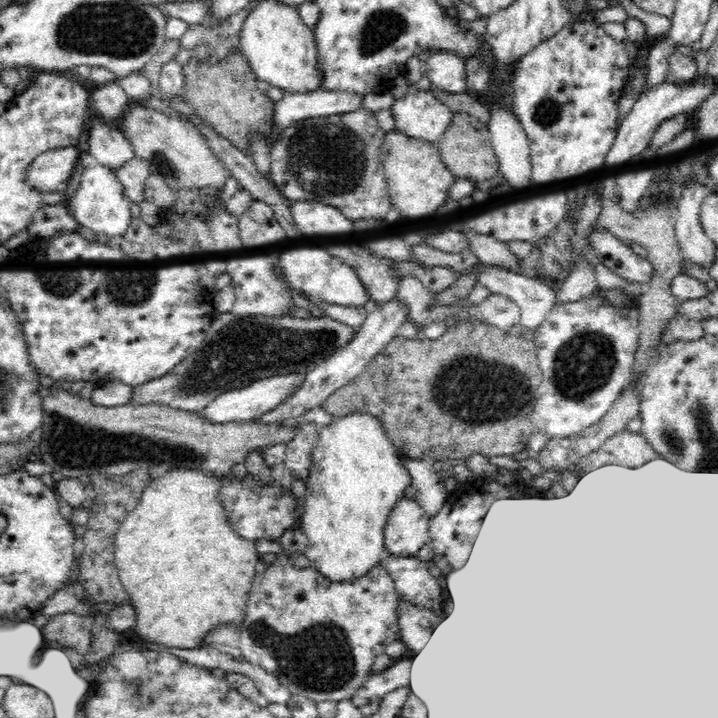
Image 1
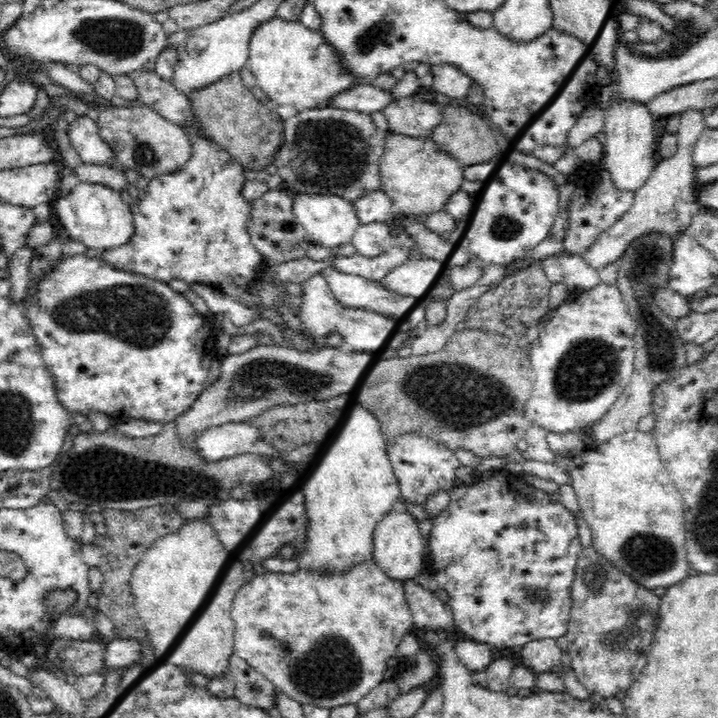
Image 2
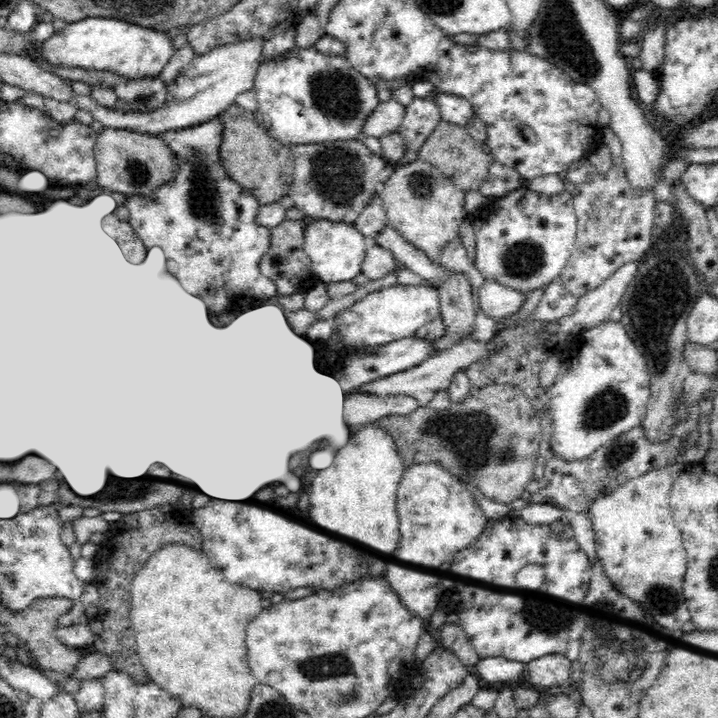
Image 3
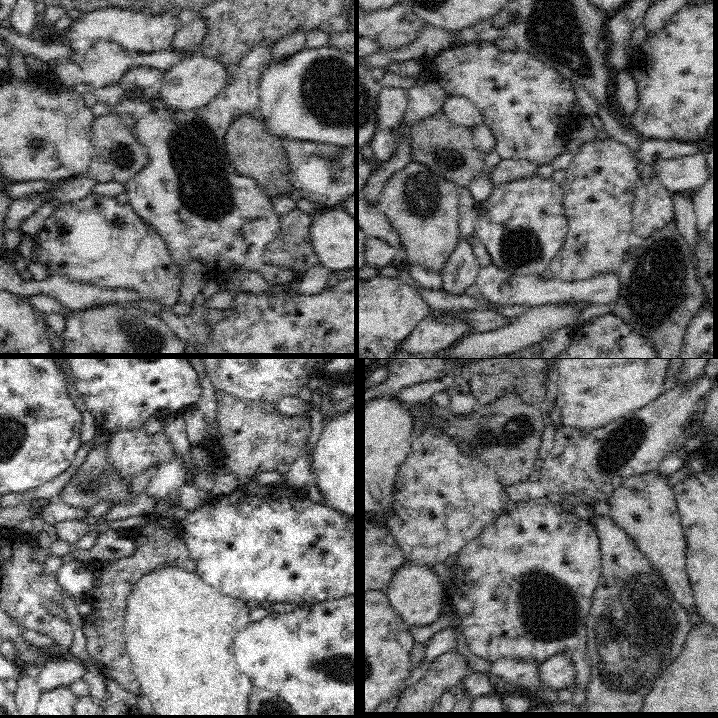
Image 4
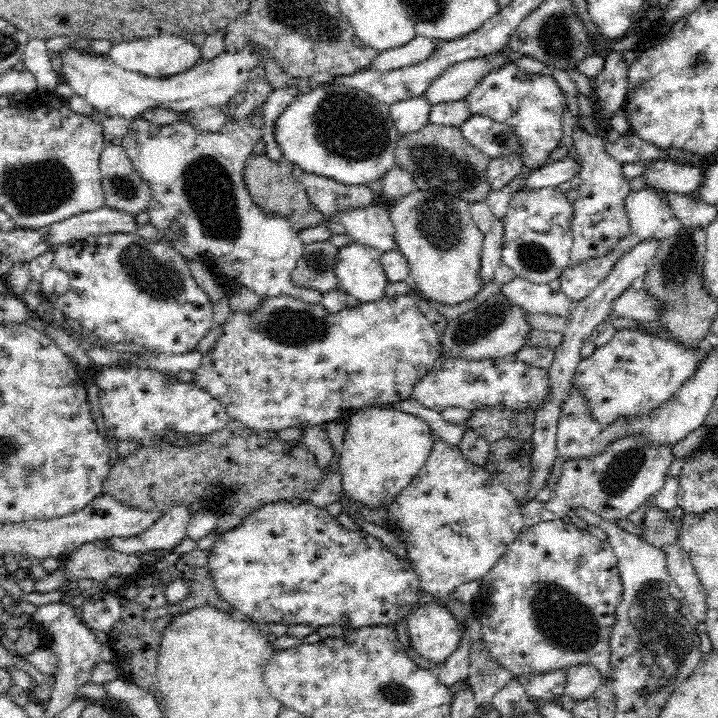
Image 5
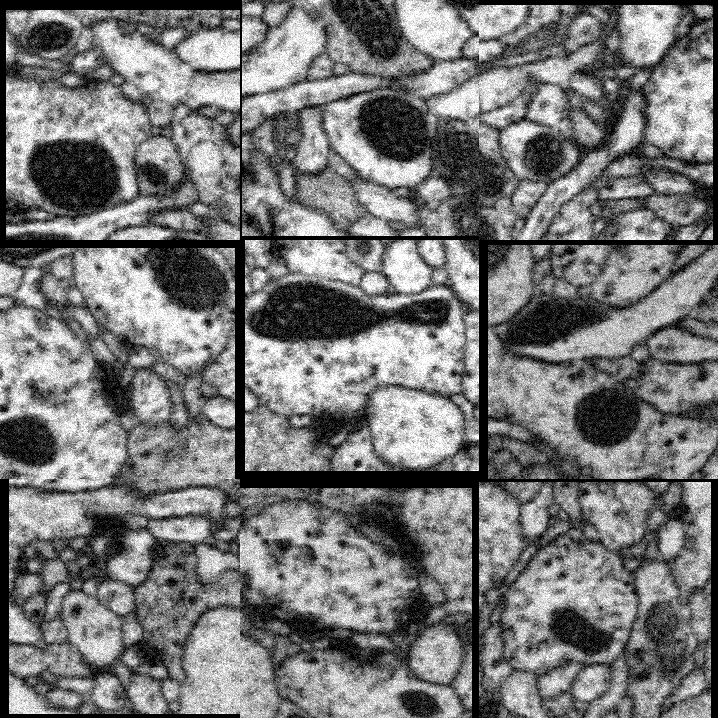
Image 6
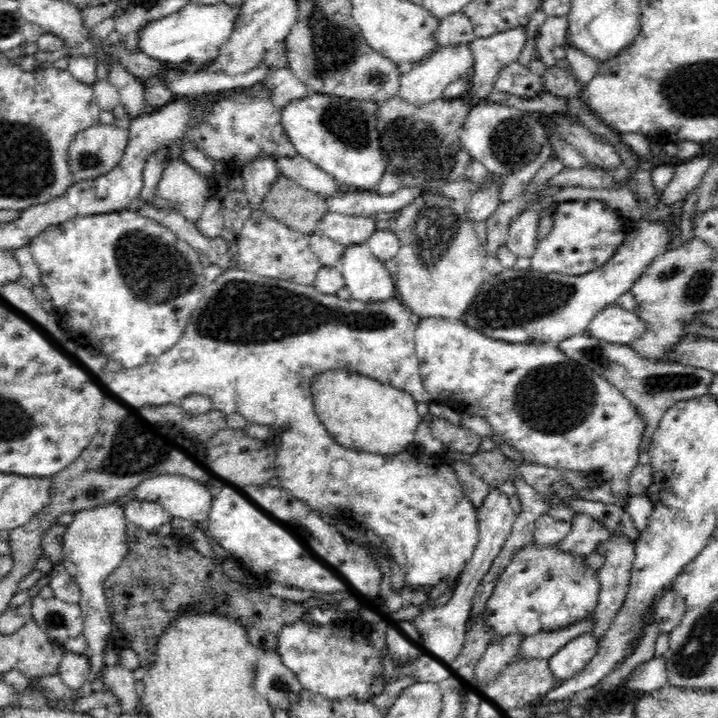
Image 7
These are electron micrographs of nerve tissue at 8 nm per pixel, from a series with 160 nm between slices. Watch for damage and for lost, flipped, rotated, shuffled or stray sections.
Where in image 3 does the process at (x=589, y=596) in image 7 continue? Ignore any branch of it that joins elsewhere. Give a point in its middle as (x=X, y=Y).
(x=516, y=607)

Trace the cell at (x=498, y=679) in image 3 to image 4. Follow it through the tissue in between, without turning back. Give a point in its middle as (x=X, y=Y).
(x=523, y=674)

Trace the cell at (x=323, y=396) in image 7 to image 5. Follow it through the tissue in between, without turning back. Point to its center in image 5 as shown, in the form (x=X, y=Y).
(x=383, y=449)

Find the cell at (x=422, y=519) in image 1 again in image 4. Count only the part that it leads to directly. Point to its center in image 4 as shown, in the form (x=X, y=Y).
(x=416, y=593)

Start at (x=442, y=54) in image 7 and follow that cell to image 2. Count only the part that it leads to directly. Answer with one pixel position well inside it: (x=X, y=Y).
(x=363, y=98)

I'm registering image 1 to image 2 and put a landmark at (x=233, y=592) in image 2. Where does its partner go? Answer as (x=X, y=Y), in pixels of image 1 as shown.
(x=239, y=584)

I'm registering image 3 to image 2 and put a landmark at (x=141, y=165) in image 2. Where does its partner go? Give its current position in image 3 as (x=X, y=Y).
(x=144, y=190)

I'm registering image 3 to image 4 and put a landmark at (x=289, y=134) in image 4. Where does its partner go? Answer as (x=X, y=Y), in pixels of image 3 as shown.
(x=293, y=144)

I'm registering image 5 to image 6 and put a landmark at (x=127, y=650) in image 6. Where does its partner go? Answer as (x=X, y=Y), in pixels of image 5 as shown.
(x=107, y=670)

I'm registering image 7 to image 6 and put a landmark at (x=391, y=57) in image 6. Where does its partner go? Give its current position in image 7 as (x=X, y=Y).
(x=341, y=48)

